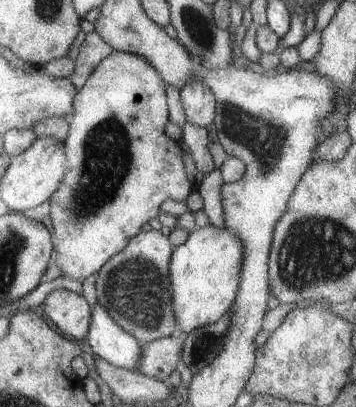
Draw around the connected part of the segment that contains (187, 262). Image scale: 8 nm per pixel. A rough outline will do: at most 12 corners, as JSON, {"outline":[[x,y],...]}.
{"outline":[[197,227],[172,248],[177,333],[214,324],[238,286],[242,243]]}

